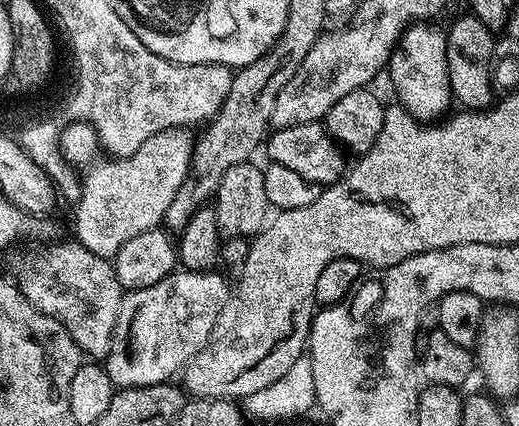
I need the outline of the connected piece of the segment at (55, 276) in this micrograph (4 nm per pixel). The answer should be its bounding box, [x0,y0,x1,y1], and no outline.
[21,242,125,357]

